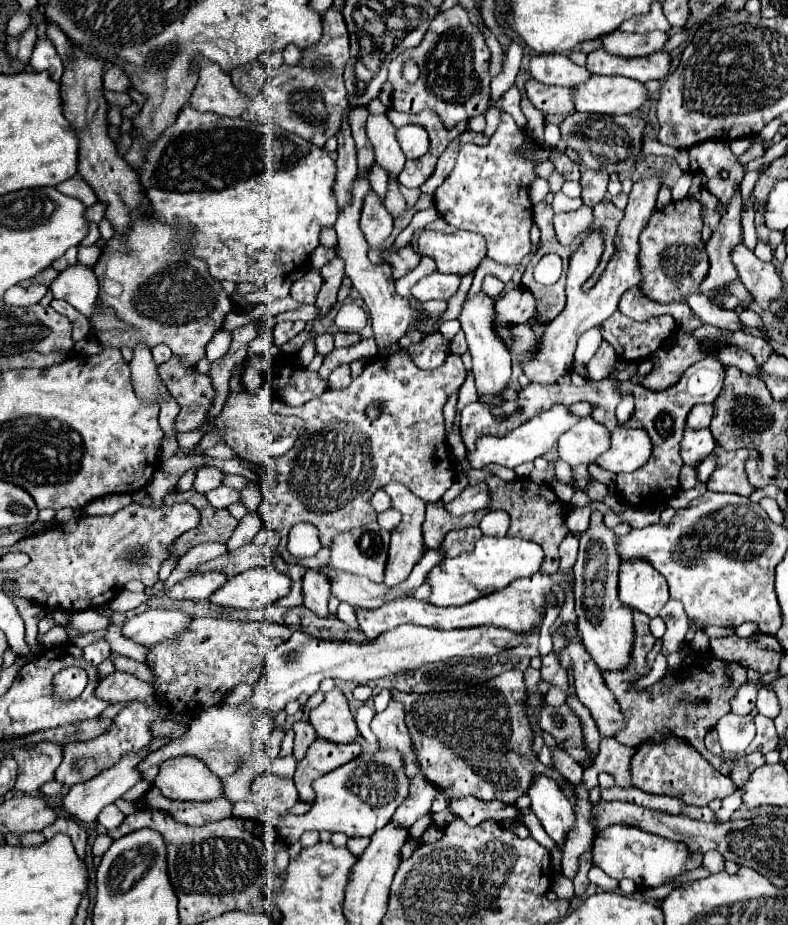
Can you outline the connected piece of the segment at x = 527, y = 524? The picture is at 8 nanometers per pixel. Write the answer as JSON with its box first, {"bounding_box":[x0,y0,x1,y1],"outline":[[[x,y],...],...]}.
{"bounding_box":[486,475,568,573],"outline":[[[488,475],[486,483],[488,483],[490,495],[492,495],[492,507],[490,509],[492,511],[494,509],[506,509],[510,513],[510,529],[508,529],[506,535],[522,537],[522,539],[530,539],[530,541],[540,543],[544,547],[544,551],[546,551],[546,559],[542,563],[542,571],[546,571],[546,573],[558,571],[558,563],[560,563],[558,545],[568,535],[568,529],[566,529],[564,519],[560,515],[562,501],[558,501],[554,491],[550,487],[546,487],[546,485],[534,483],[532,479],[514,479],[514,481],[506,483],[504,479],[500,479],[496,475]]]}

